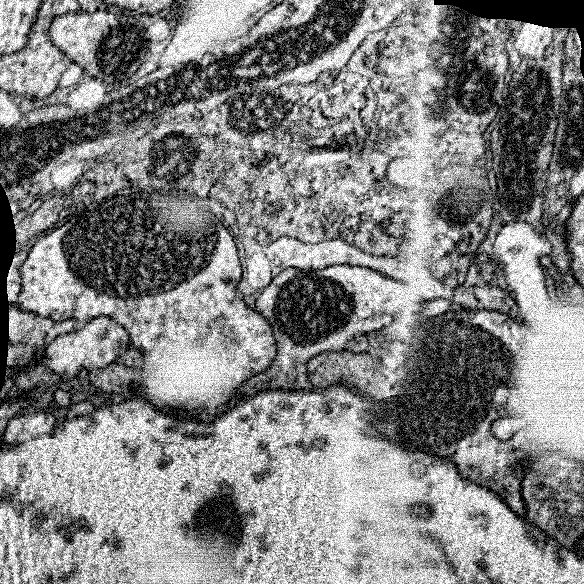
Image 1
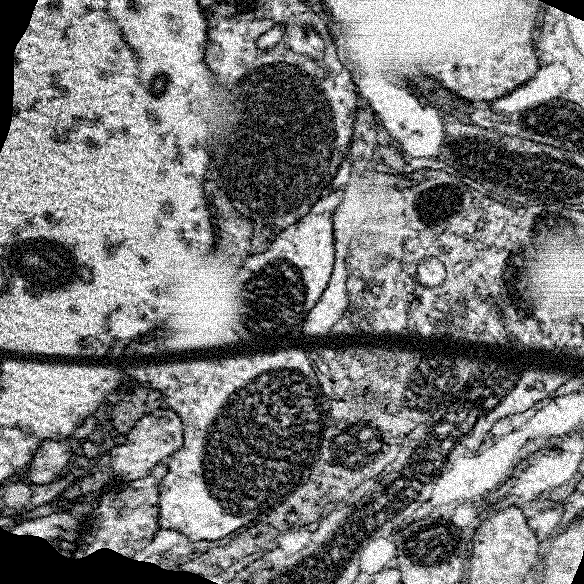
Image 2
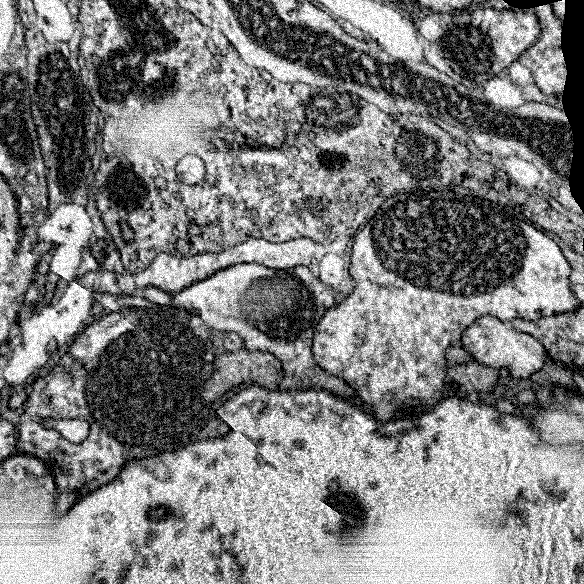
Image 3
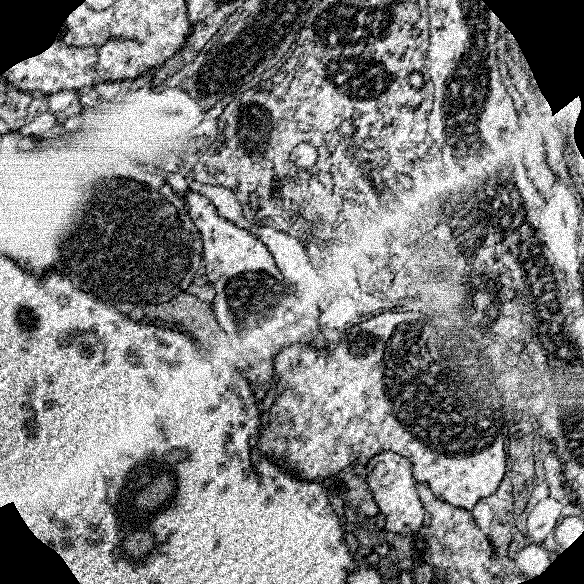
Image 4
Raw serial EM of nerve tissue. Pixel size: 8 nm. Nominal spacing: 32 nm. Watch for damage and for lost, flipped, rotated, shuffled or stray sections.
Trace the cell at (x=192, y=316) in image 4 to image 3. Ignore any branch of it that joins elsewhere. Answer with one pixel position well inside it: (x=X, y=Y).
(x=231, y=370)

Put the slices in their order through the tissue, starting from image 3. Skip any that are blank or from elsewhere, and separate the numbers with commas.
3, 1, 2, 4

